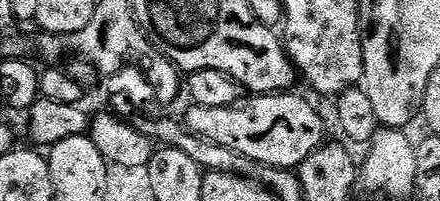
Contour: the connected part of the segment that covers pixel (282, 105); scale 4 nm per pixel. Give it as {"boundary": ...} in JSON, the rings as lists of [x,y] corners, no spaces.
{"boundary":[[[297,92],[249,96],[236,106],[227,108],[209,110],[205,106],[190,105],[188,109],[183,115],[183,121],[195,136],[223,144],[223,148],[231,148],[265,166],[293,170],[327,141],[325,122],[320,112],[307,99],[300,98]]]}

